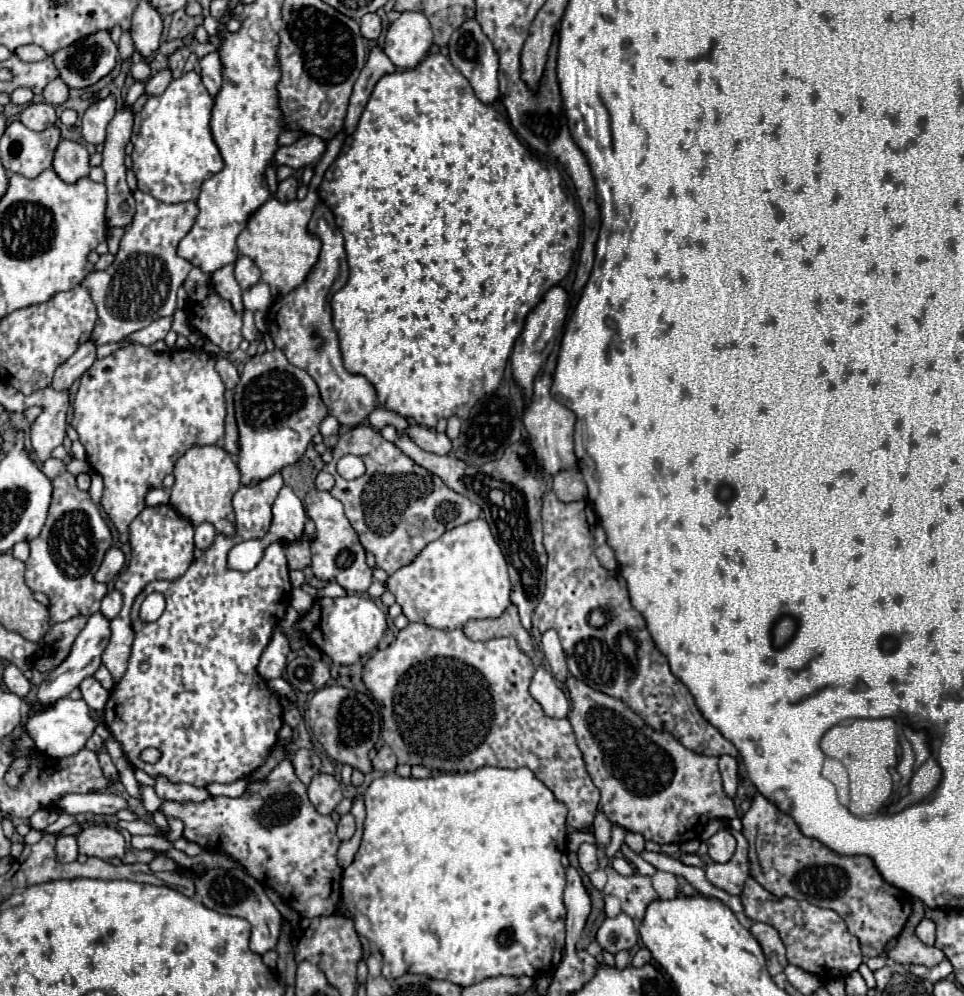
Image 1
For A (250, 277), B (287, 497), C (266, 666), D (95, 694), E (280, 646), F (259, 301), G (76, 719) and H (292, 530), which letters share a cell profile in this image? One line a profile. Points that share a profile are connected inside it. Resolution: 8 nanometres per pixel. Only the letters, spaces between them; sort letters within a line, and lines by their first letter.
A
B H
C E
D
F
G

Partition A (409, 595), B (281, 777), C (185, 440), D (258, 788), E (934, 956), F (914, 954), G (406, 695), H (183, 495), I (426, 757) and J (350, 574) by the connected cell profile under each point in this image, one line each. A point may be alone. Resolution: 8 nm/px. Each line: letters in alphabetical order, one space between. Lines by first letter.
A
B D
C
E F
G I
H
J

